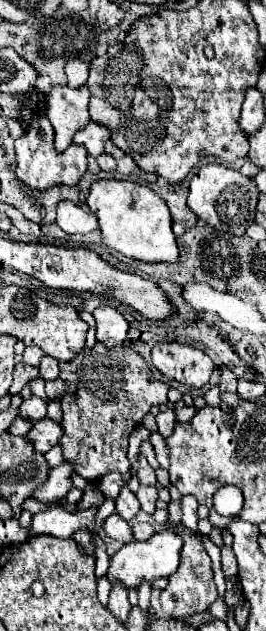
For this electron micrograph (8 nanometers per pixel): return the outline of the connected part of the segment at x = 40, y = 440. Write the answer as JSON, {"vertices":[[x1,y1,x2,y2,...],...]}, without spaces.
{"vertices":[[44,417,42,421,38,421,38,423,26,433,26,439,32,443,34,451,46,453,46,451,50,451,50,449,58,443,60,433,62,433,62,427,60,427,56,421]]}

